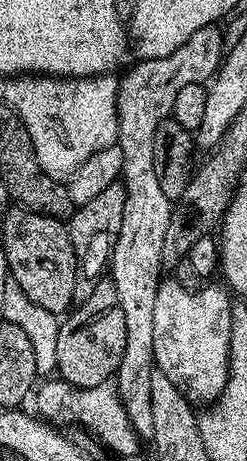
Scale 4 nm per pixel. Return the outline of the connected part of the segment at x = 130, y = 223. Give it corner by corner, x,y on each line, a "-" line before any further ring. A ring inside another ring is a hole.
214,25
204,29
196,29
196,33
192,33
192,37
188,37
188,41
184,41
184,45
180,45
180,49
176,49
168,57
143,59
135,63
118,79
118,142
116,145
124,153
124,165
122,166
120,181
126,187
126,196
124,197
124,217
120,221
120,233
114,242
114,252
110,254
108,278
116,285
120,309
124,309
126,340
124,341
124,353
120,357
116,372
116,386
120,401
128,413
130,427
146,441
153,440
154,437
150,397
150,374
156,369
154,346
152,345
152,312
156,305
158,284
164,275
162,250
164,249
164,233
168,230
172,206
172,200
164,197
164,193
160,193
156,169
152,165
154,134
160,125
160,121
171,118
172,101
183,85
189,83
205,84
217,72
224,58
222,35
217,31
218,29

